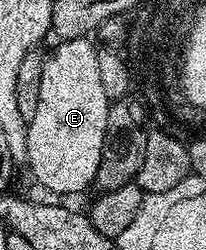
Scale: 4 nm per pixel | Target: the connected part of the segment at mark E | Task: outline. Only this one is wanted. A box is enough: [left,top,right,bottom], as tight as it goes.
[26,37,108,194]

